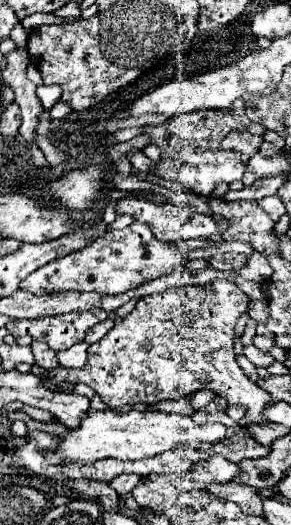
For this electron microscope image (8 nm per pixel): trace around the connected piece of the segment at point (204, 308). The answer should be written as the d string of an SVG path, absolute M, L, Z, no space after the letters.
M214 281L206 285L190 285L168 289L160 295L148 295L140 299L134 311L118 321L98 343L88 347L88 361L82 369L64 369L56 367L50 371L52 381L70 381L90 385L104 403L112 407L136 405L136 403L154 403L162 399L188 399L192 393L210 389L218 397L224 397L232 405L246 407L246 419L254 423L272 425L266 421L264 411L272 405L272 397L254 385L240 365L236 363L234 345L234 325L242 313L246 313L250 299L238 289L234 281Z

